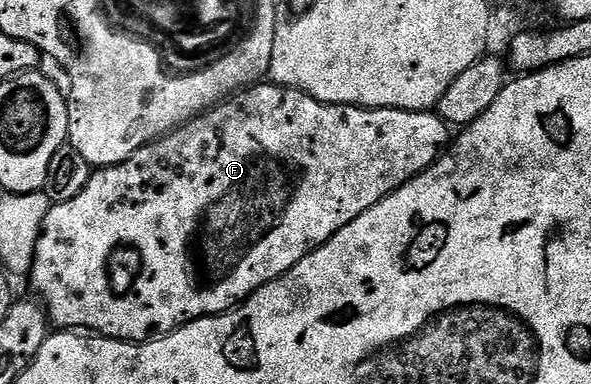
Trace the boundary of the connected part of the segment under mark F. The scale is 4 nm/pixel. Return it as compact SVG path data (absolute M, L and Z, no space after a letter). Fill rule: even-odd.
M256 83L236 92L230 99L213 109L200 113L192 121L180 125L165 137L141 147L119 165L99 167L92 172L89 183L73 199L52 204L35 248L35 262L29 282L47 311L50 324L59 331L90 331L115 341L149 341L171 333L190 321L215 317L242 305L262 285L285 275L301 259L319 249L341 227L353 223L357 215L369 211L390 193L396 193L407 181L424 173L435 160L442 157L453 133L438 112L414 113L404 109L360 109L357 105L327 105L299 89L286 89L274 83Z

